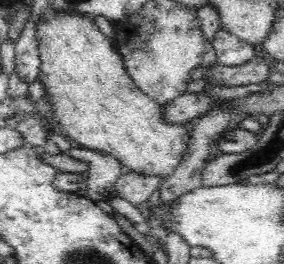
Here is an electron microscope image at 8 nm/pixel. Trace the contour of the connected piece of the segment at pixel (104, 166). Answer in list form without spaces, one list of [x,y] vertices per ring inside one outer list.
[[[74,145],[68,155],[88,165],[87,192],[95,202],[110,199],[115,195],[115,182],[121,176],[122,164],[111,155],[98,150]]]

